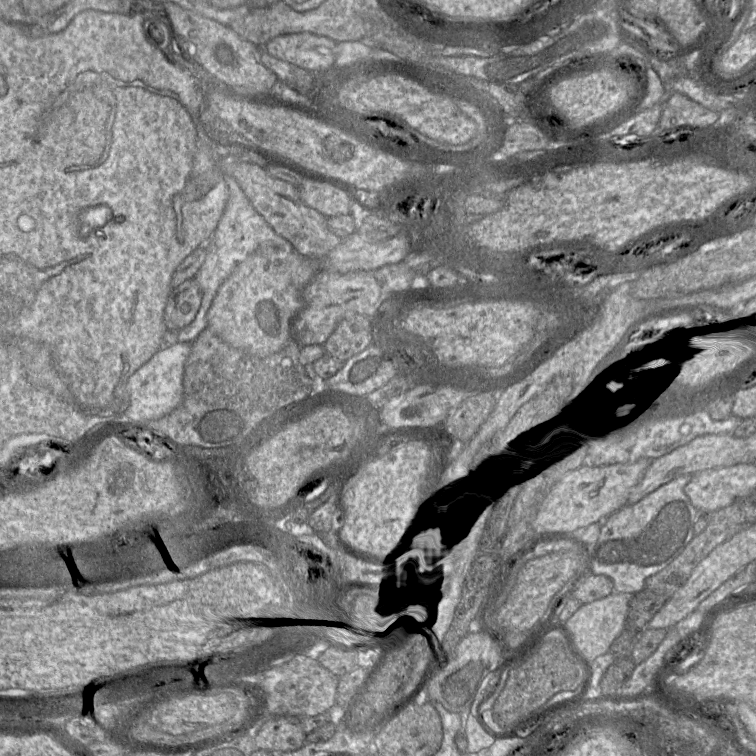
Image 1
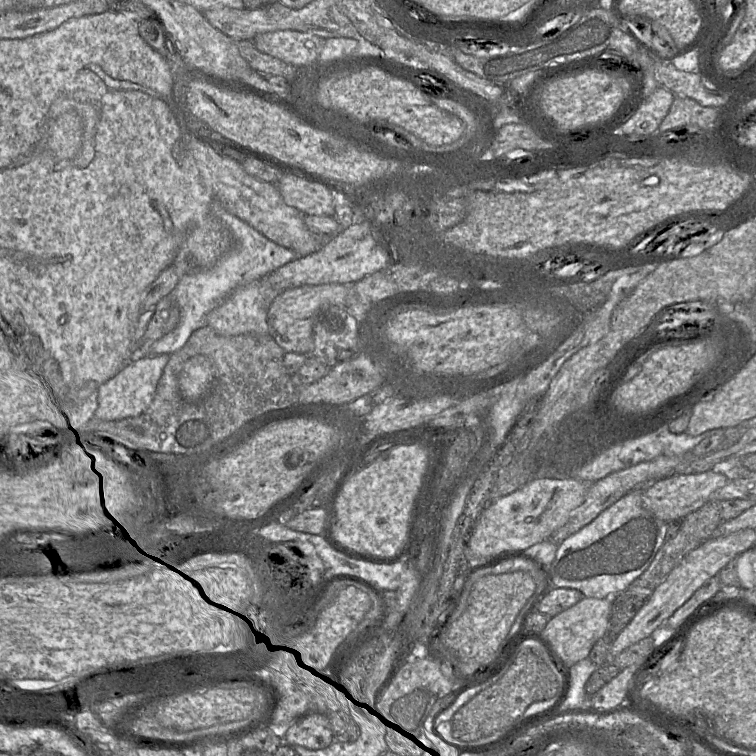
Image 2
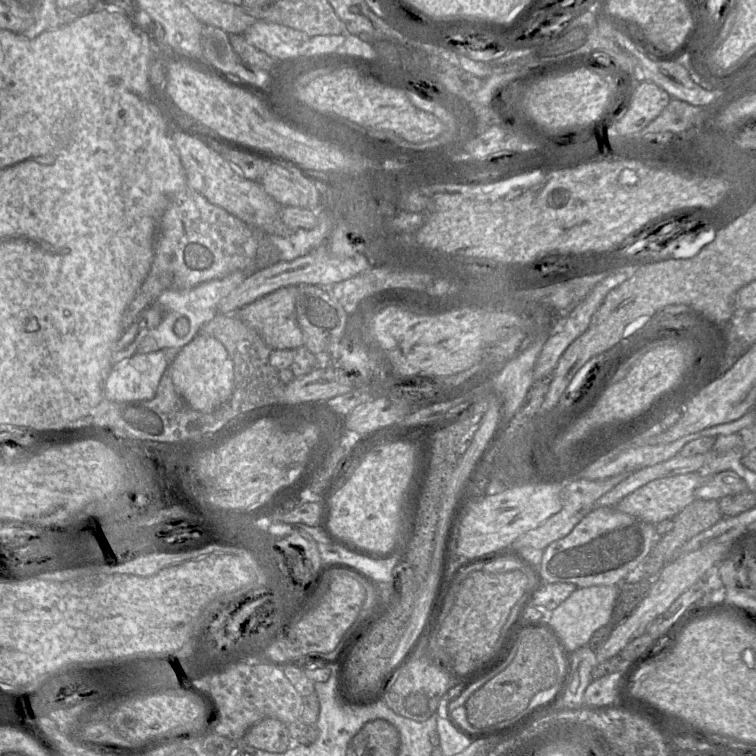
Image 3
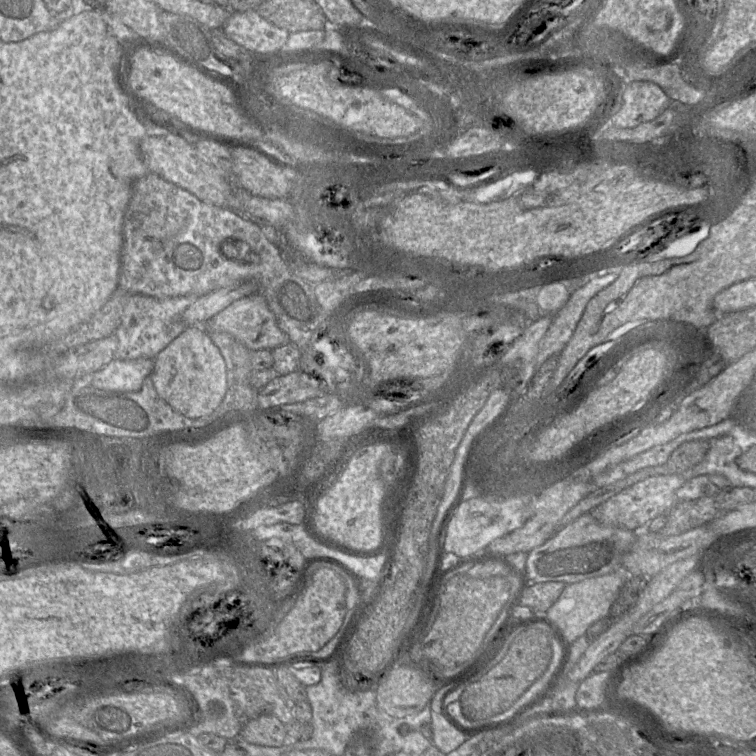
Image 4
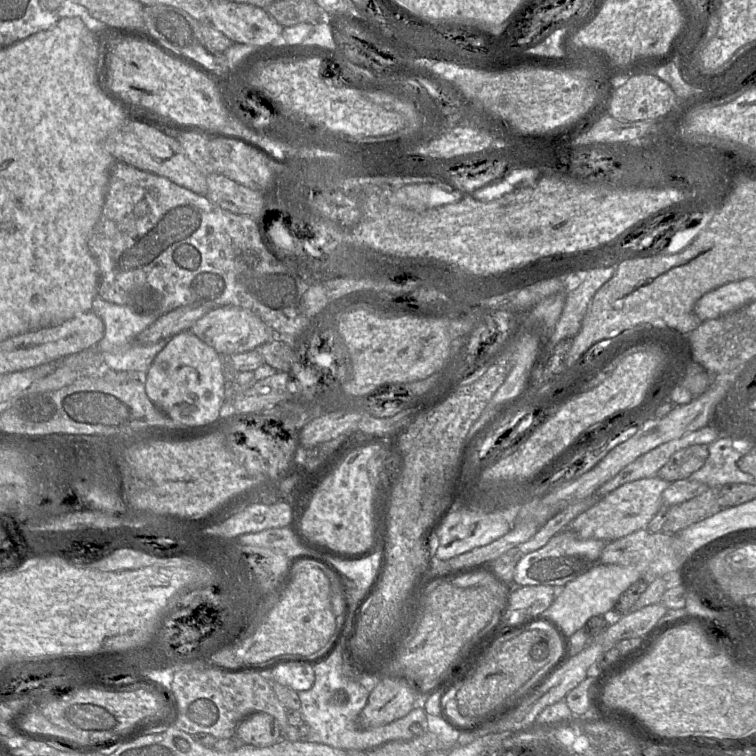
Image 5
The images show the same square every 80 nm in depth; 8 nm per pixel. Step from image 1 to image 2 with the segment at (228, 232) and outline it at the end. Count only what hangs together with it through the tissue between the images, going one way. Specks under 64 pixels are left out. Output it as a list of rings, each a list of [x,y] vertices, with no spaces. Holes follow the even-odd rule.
[[[212,201],[211,213],[217,216],[230,230],[232,248],[210,269],[185,274],[172,291],[180,308],[177,327],[157,340],[150,348],[151,353],[174,353],[188,342],[192,333],[207,325],[208,314],[219,306],[233,291],[254,280],[260,279],[279,267],[300,257],[295,251],[269,240],[251,225],[229,213],[223,206]]]

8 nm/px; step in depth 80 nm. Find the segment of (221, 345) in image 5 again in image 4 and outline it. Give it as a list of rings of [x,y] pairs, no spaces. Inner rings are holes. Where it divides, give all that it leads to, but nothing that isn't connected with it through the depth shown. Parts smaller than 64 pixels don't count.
[[[252,294],[232,302],[225,309],[213,316],[205,325],[188,325],[188,326],[202,326],[207,333],[209,332],[226,332],[232,335],[237,341],[242,343],[251,351],[261,349],[274,349],[280,345],[290,342],[288,335],[283,332],[278,324],[275,315],[268,306],[266,299],[260,294]]]

